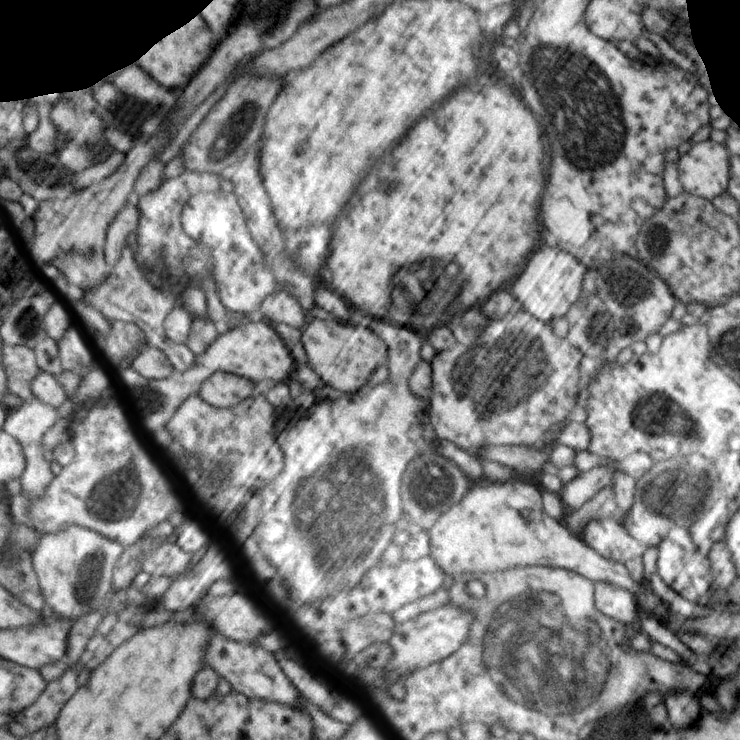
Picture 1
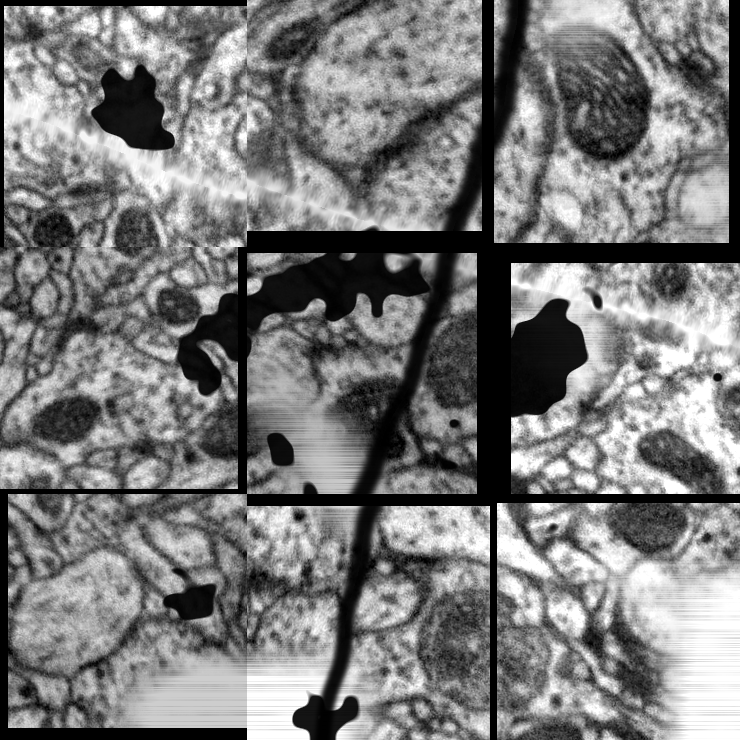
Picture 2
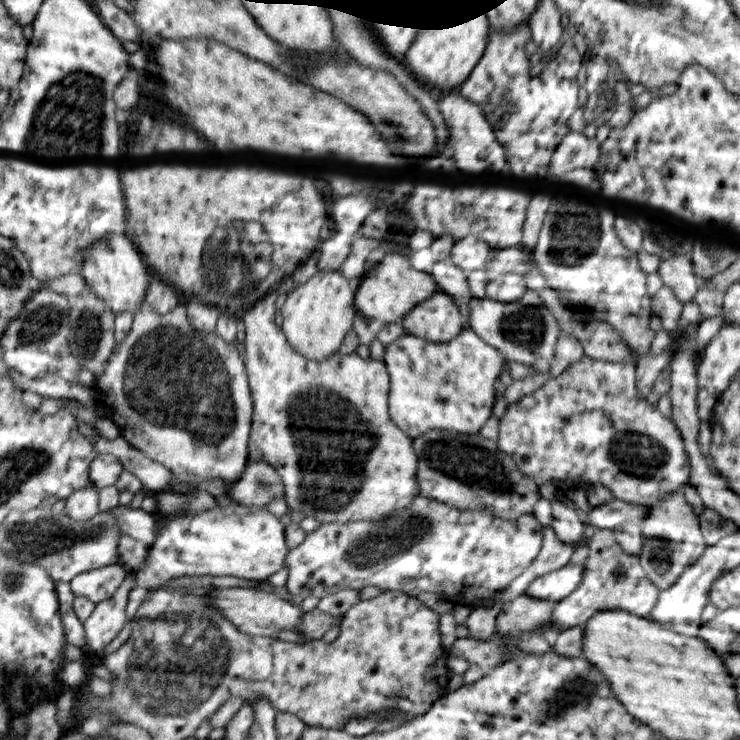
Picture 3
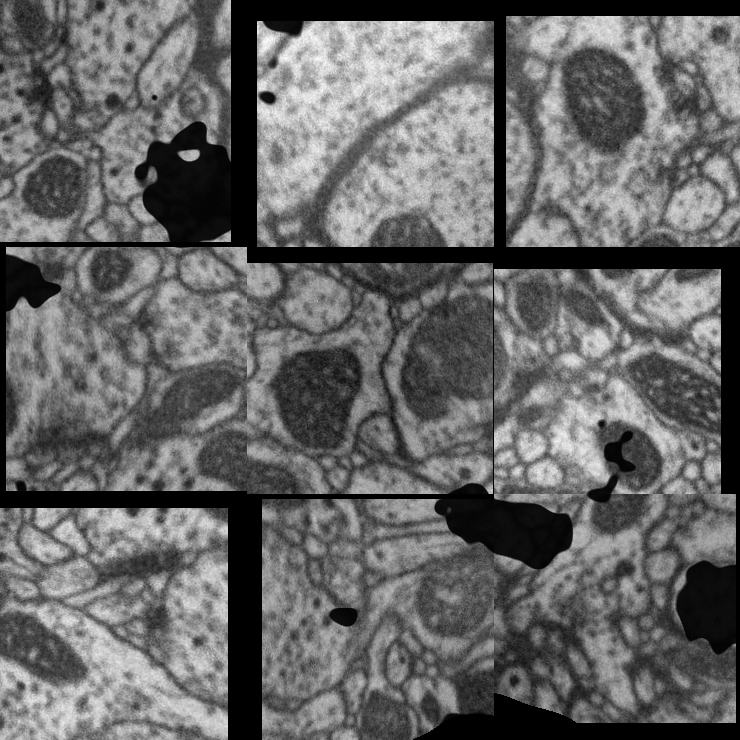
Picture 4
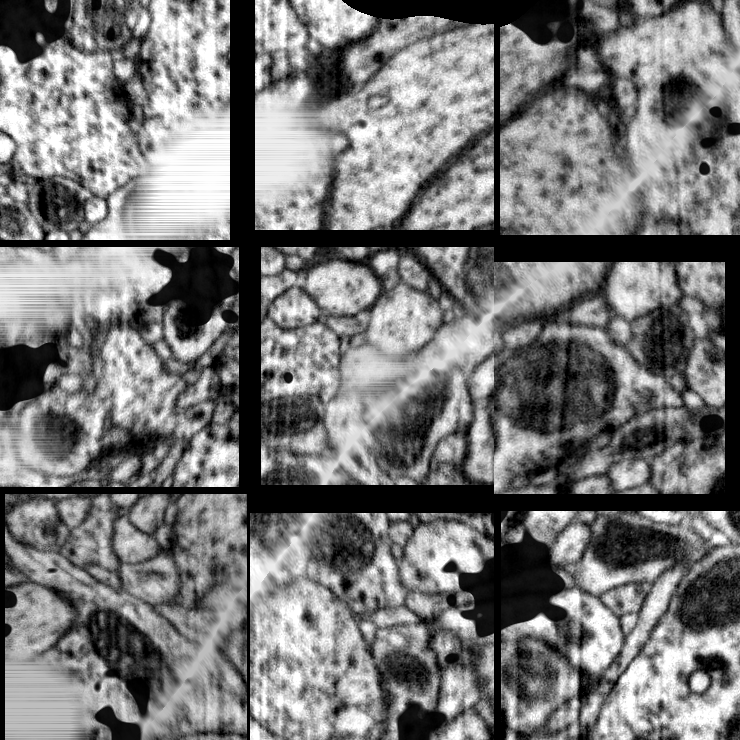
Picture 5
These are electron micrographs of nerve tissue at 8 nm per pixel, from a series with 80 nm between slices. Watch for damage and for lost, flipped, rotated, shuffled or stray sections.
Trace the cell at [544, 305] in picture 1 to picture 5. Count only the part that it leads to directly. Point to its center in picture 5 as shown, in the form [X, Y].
[645, 281]

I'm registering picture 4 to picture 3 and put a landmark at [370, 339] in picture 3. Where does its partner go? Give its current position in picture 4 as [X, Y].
[264, 314]

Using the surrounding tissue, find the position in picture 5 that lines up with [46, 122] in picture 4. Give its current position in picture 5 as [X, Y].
[127, 136]

